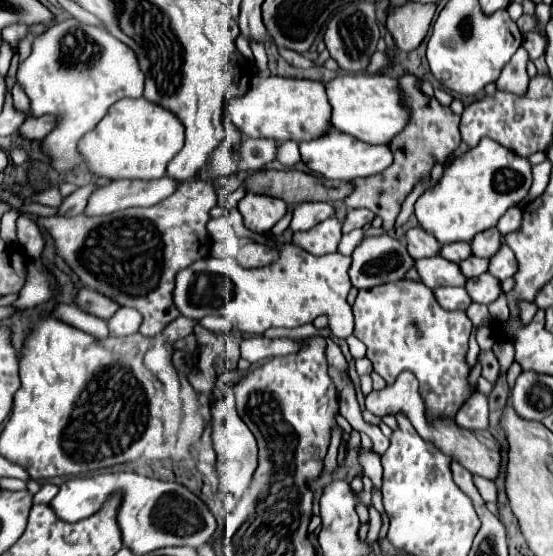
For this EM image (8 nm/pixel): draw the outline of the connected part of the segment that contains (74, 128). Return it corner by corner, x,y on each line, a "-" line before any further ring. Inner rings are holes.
75,18
53,24
47,32
43,32
41,36
37,36
33,40
31,54
17,68
17,84
21,86
21,90
27,94
29,102
31,102
31,116
51,114
57,120
55,128
41,142
41,152
51,158
51,166
57,172
73,172
83,162
83,158
79,154
79,148
77,148
81,136
85,136
91,128
95,128
95,124
101,120
101,116
107,114
107,110
117,100
121,100
121,98
141,98
143,96
143,72
139,70
135,52
127,44
123,44
121,40
115,40
115,36
111,36
105,28
87,26
87,24
81,24
-
69,30
71,32
81,30
83,36
85,36
83,48
79,52
69,48
67,42
65,42
67,40
65,36
69,34

